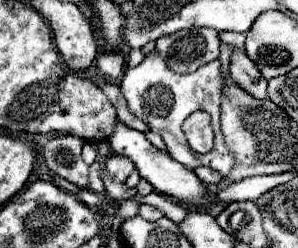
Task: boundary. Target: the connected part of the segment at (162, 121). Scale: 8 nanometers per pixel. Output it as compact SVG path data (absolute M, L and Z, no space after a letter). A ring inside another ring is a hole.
M157 50L149 52L145 56L145 60L139 66L129 66L123 74L121 80L121 92L129 104L129 110L145 124L149 124L149 128L153 132L157 132L165 146L167 146L167 154L181 162L185 168L195 170L197 166L209 166L213 170L217 170L223 178L229 176L229 172L233 170L233 154L227 150L223 136L221 136L221 126L219 126L219 114L221 114L221 96L223 96L223 84L221 84L221 62L213 60L205 66L201 66L199 70L191 72L191 74L177 74L173 72L165 60L161 58L161 54ZM195 110L205 110L211 114L213 118L213 130L215 130L215 146L211 152L207 154L197 154L189 148L189 144L185 142L185 136L181 132L181 124L183 120L193 114Z

